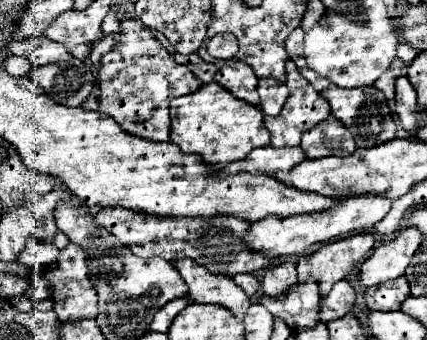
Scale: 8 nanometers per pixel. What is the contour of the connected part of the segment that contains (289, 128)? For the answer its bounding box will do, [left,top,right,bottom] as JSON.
[264,85,330,145]

